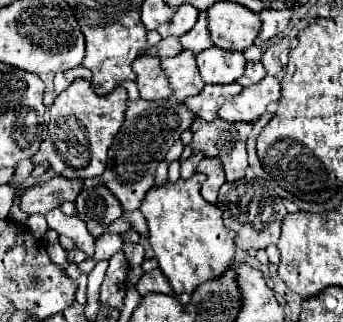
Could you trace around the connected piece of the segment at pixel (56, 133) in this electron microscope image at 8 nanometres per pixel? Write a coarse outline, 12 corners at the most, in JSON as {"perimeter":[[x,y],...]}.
{"perimeter":[[75,79],[31,157],[65,179],[99,177],[127,91]]}

